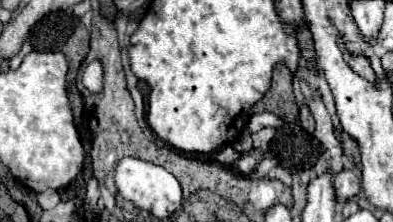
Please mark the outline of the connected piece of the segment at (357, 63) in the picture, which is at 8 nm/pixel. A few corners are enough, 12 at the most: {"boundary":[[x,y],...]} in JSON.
{"boundary":[[347,55],[345,59],[353,71],[375,81],[375,73],[365,57]]}

